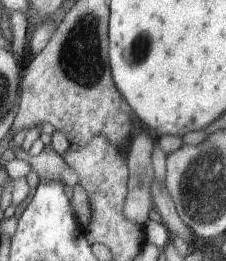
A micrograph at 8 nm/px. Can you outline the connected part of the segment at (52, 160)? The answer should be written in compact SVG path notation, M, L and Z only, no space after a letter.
M46 145L38 155L29 156L27 161L30 164L31 171L37 173L39 182L59 181L68 187L78 184L78 178L75 171L72 171L61 155L51 151Z

